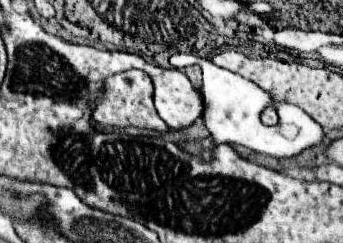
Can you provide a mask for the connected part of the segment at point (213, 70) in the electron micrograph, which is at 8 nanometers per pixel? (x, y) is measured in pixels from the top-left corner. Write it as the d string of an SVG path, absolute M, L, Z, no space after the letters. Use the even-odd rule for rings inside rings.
M200 59L200 67L202 67L202 73L204 73L204 83L202 83L204 125L206 125L206 129L210 131L212 139L214 139L214 147L218 147L220 143L232 143L232 145L244 145L250 151L256 151L256 153L262 153L262 155L270 155L270 157L296 157L298 153L302 153L310 145L322 145L324 129L308 113L304 113L300 107L286 105L286 103L274 103L270 99L270 95L266 91L262 91L258 85L254 85L252 81L248 81L248 79L228 71L228 69L222 69L222 67L214 65L210 59ZM272 103L276 105L280 121L274 127L266 127L260 121L260 113L262 113L262 109L266 105L272 105Z

